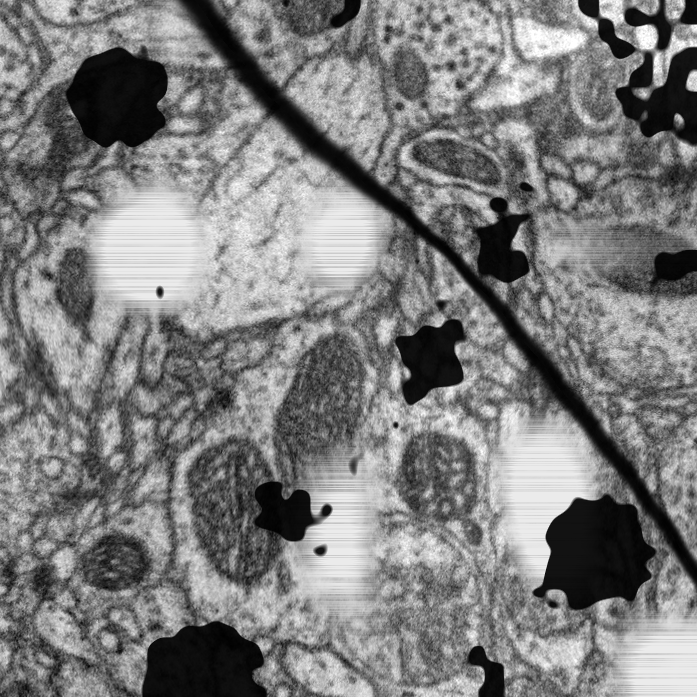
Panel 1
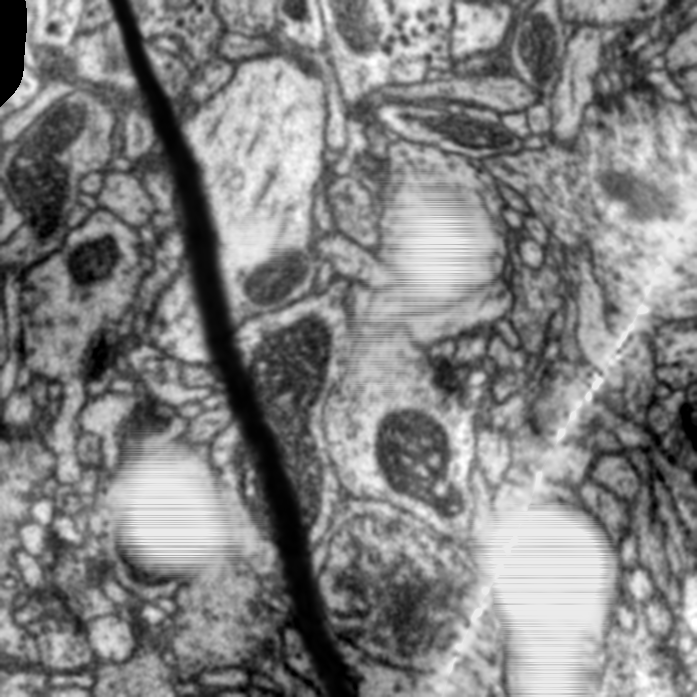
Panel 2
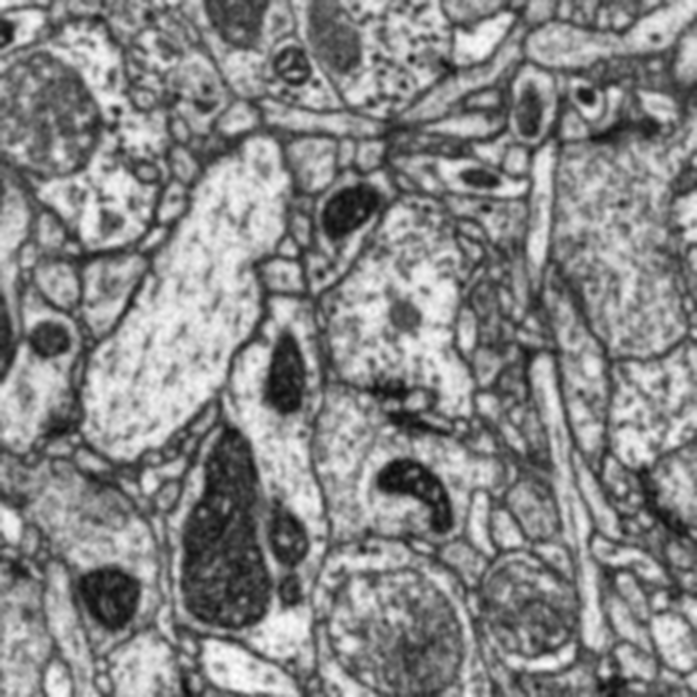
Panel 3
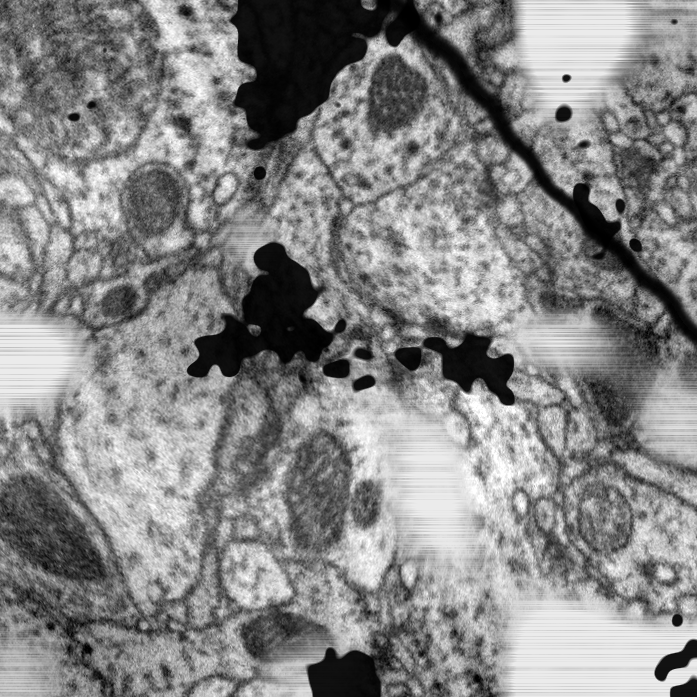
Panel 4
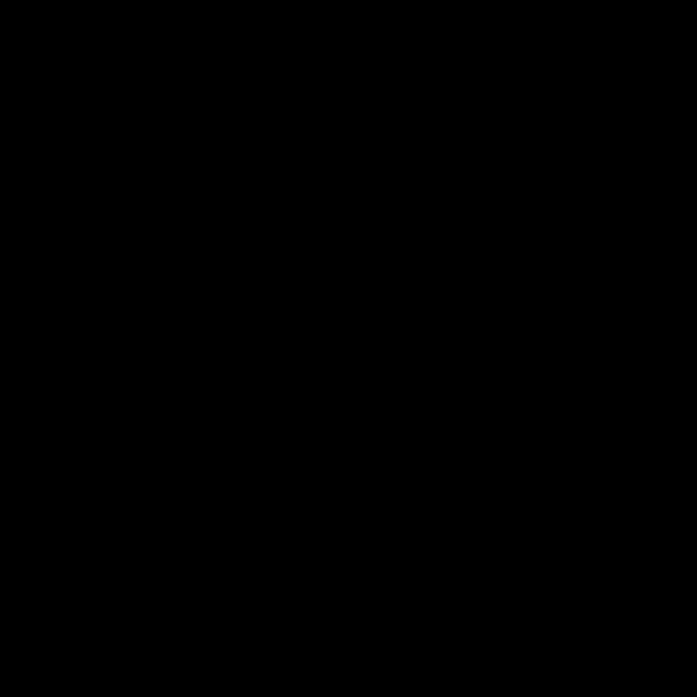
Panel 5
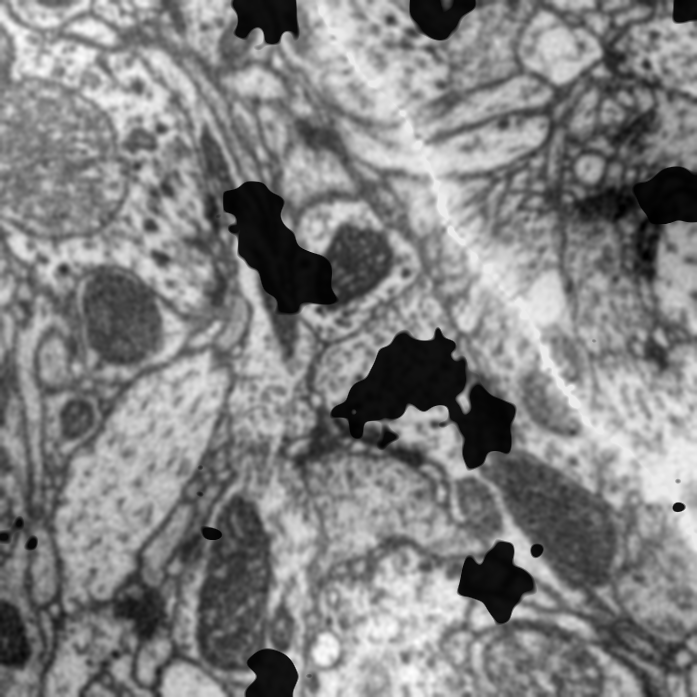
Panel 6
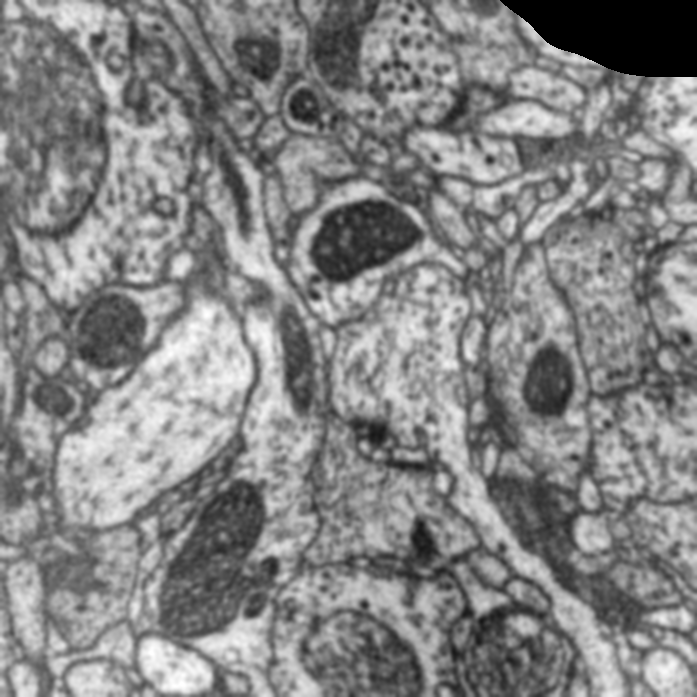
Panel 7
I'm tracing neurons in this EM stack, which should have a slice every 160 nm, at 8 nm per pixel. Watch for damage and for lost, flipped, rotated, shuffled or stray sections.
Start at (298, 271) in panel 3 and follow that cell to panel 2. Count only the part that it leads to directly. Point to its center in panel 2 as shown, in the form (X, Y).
(352, 263)

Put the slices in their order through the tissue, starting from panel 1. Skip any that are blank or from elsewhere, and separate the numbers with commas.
1, 2, 3, 7, 6, 4

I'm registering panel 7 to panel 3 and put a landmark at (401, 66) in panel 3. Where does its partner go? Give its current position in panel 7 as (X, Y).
(410, 103)

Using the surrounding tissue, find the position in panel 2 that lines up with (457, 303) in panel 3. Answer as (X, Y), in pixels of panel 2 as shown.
(501, 245)

